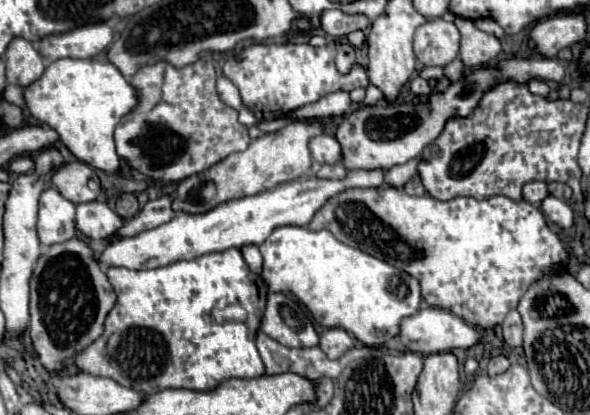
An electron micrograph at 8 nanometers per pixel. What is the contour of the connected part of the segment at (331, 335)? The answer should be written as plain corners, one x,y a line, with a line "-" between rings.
326,329
320,335
320,349
326,353
328,359
338,359
352,347
354,347
354,339
344,329

